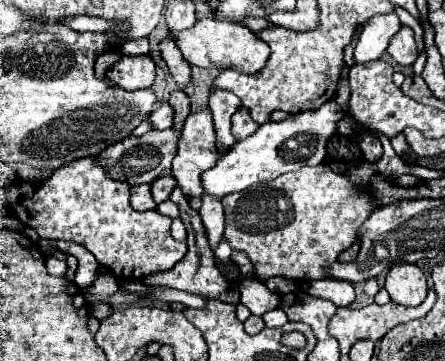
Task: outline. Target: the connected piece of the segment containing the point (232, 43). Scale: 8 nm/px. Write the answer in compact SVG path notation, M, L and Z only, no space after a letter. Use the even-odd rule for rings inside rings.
M201 18L195 22L195 26L181 30L179 34L169 34L169 38L177 44L183 58L191 66L199 66L199 68L219 68L219 70L231 68L231 70L239 70L243 74L255 74L265 66L265 62L269 60L269 54L271 54L267 44L263 40L259 40L255 36L255 32L251 32L249 28L245 28L241 24L227 22L227 20Z

